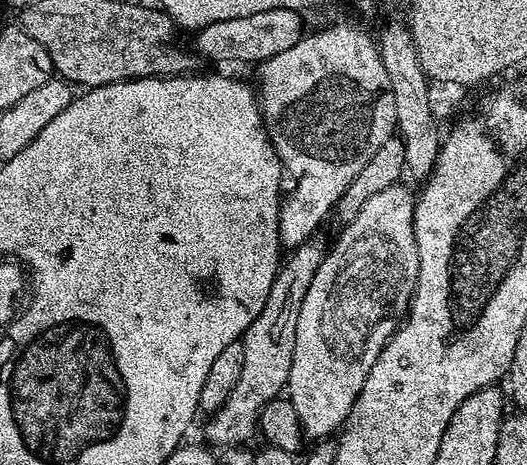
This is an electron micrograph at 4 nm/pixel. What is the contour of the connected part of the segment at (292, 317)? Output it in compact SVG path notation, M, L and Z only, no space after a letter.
M315 235L304 244L297 245L281 262L278 277L274 280L260 315L256 315L254 322L240 338L244 347L244 371L240 371L236 388L224 407L209 414L205 440L211 446L250 443L254 433L256 437L259 432L258 420L264 407L286 389L286 380L292 371L292 359L296 351L296 319L300 319L300 303L304 303L304 295L308 295L308 287L312 284L312 275L316 275L327 252L328 241L322 235Z

